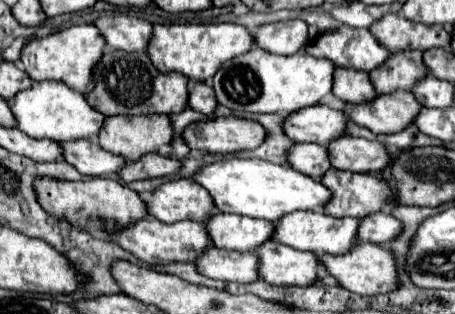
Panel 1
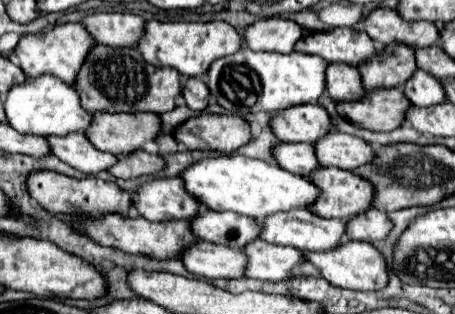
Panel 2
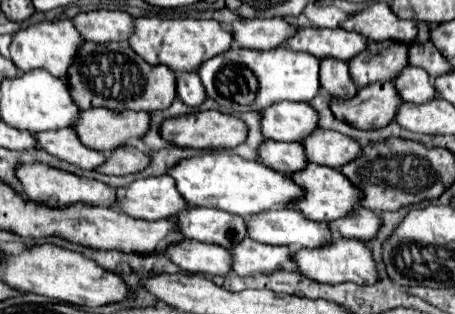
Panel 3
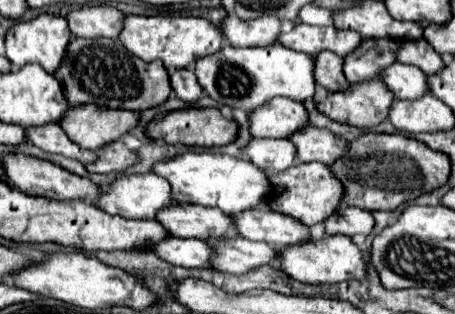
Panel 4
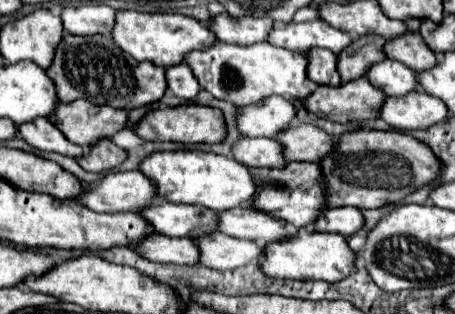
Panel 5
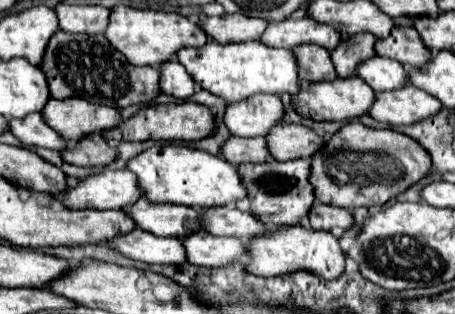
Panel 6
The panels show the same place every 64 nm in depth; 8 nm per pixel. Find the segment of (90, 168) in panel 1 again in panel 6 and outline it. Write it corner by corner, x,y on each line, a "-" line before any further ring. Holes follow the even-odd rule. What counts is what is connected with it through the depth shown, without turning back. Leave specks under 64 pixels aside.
28,114
22,120
10,120
10,132
24,146
42,146
58,152
64,152
64,148
68,148
66,140
58,132
54,132
54,128
44,124
44,118
40,114

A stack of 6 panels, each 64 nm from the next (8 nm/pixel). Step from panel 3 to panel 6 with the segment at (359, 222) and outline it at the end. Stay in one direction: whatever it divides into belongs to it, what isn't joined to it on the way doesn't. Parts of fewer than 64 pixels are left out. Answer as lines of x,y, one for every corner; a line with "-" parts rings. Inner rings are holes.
316,202
308,214
310,226
314,230
332,230
332,228
342,228
350,230
354,226
354,216
352,210
346,208
334,208
322,202

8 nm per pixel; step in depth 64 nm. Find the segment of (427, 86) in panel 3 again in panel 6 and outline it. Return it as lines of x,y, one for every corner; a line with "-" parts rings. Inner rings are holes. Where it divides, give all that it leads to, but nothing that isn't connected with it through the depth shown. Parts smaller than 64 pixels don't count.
374,56
360,64
356,72
366,84
372,86
374,92
392,92
396,88
402,88
408,84
408,72
406,68
390,58

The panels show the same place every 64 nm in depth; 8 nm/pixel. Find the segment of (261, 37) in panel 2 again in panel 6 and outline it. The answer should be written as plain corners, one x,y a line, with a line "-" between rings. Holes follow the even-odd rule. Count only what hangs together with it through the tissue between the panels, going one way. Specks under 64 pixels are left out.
200,14
200,26
216,42
228,44
228,42
260,40
268,22
262,18
250,18
250,16
240,16
240,14
232,14
232,16
230,14
222,14
222,16

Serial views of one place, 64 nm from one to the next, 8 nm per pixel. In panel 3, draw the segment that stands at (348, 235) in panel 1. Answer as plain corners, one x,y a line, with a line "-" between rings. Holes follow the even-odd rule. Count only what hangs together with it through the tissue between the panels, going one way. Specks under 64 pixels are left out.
282,208
262,212
246,220
248,236
264,242
288,248
322,248
330,242
332,232
326,222
308,220
300,210

